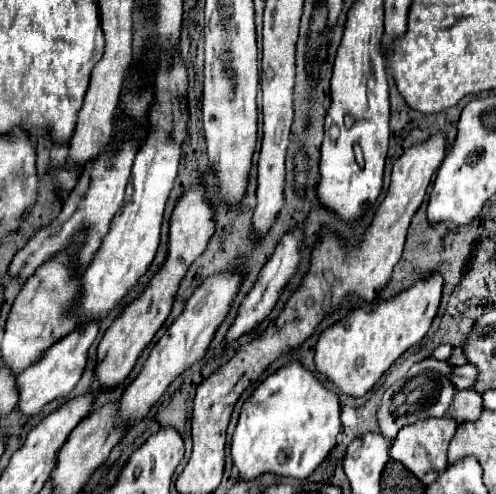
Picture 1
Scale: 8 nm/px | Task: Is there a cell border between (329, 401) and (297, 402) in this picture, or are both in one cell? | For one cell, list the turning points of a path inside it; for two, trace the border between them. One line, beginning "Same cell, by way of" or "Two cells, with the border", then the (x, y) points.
Same cell, by way of (313, 405)

